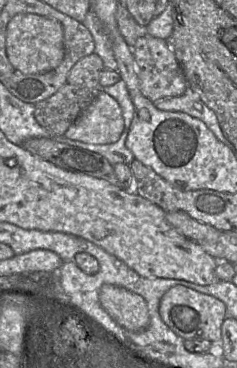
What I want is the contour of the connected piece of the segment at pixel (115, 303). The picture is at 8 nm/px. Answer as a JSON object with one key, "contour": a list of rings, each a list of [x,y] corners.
{"contour":[[[104,284],[100,288],[99,301],[109,316],[125,330],[140,333],[149,327],[148,307],[140,295],[118,286]]]}

